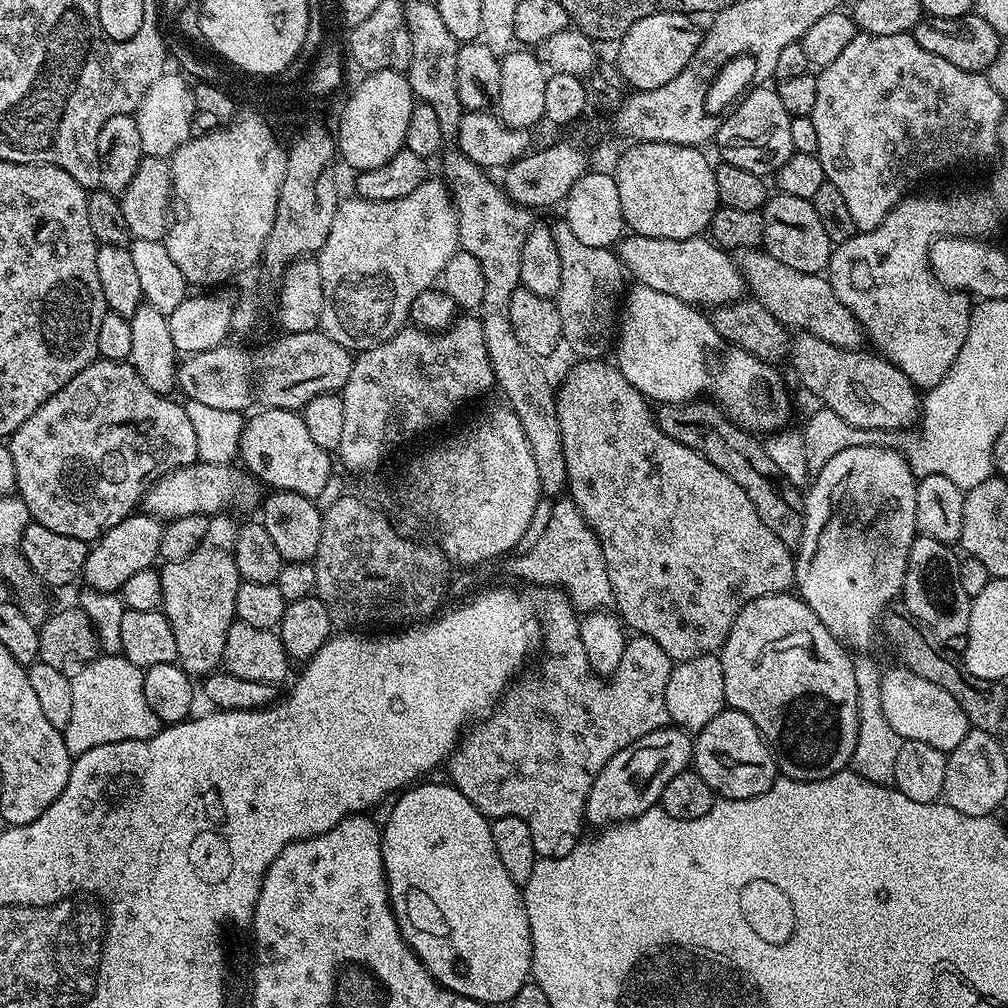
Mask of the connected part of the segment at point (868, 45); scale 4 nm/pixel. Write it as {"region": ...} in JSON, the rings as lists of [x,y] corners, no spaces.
{"region":[[[907,32],[866,36],[857,34],[816,76],[814,110],[811,118],[818,134],[816,155],[822,162],[825,181],[833,184],[846,201],[850,218],[860,232],[872,232],[896,203],[913,191],[912,183],[935,172],[980,164],[997,155],[1000,146],[1000,120],[1006,114],[1006,102],[990,86],[984,72],[961,70],[922,50]]]}

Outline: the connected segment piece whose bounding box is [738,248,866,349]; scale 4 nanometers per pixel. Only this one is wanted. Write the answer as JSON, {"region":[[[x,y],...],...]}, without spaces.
{"region":[[[760,248],[743,251],[738,263],[751,299],[766,306],[766,310],[770,310],[780,324],[814,334],[816,338],[822,338],[822,342],[830,342],[830,346],[859,349],[863,345],[860,343],[865,343],[863,328],[854,314],[838,302],[838,294],[834,294],[830,282],[823,275],[794,270]]]}

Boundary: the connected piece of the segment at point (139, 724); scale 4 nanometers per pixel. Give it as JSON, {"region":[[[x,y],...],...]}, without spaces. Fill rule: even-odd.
{"region":[[[123,654],[97,655],[77,672],[80,673],[71,677],[70,722],[62,730],[73,757],[86,754],[86,750],[94,750],[94,746],[127,740],[149,740],[160,731],[160,719],[154,710],[150,710],[146,694],[142,694],[144,673]]]}

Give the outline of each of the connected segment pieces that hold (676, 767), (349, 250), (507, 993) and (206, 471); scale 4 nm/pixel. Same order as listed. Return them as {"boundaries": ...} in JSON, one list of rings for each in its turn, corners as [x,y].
{"boundaries":[[[[665,726],[630,742],[594,778],[586,802],[584,819],[589,825],[608,826],[613,822],[635,820],[646,810],[657,807],[662,790],[670,783],[674,774],[689,771],[692,764],[693,737],[682,728]]],[[[429,178],[422,186],[418,186],[418,190],[410,190],[410,194],[406,194],[404,198],[394,198],[393,200],[364,200],[355,194],[349,196],[349,200],[341,199],[337,203],[334,226],[330,226],[330,234],[318,253],[320,273],[322,274],[320,328],[330,338],[334,338],[334,342],[338,342],[344,348],[359,354],[386,342],[409,323],[412,303],[416,301],[418,294],[422,294],[439,281],[440,272],[446,266],[446,262],[450,262],[450,258],[460,248],[460,235],[456,225],[456,207],[452,205],[452,193],[448,191],[448,185],[444,183],[443,179]]],[[[420,782],[415,786],[409,786],[395,797],[396,805],[388,812],[388,821],[382,824],[382,831],[380,834],[380,849],[382,850],[382,866],[384,867],[384,877],[388,883],[388,901],[392,903],[392,912],[396,915],[396,921],[400,927],[400,933],[404,935],[404,940],[412,948],[413,954],[419,958],[424,964],[424,968],[430,973],[441,986],[446,990],[450,990],[454,994],[462,994],[466,998],[474,998],[482,1006],[488,1004],[504,1004],[507,1005],[514,998],[514,994],[518,994],[518,990],[522,990],[522,986],[529,983],[532,974],[532,931],[530,930],[530,922],[526,914],[526,906],[524,905],[524,898],[522,895],[521,885],[514,882],[514,878],[510,878],[510,874],[506,874],[505,868],[502,866],[502,858],[498,858],[498,850],[494,846],[494,834],[492,833],[492,825],[487,816],[482,815],[473,804],[460,793],[457,788],[453,788],[451,783],[443,782],[444,784],[424,784],[428,782]]],[[[197,462],[175,468],[148,487],[142,508],[149,516],[167,522],[177,516],[206,516],[223,513],[231,504],[240,508],[252,508],[261,503],[262,488],[247,471],[235,472],[232,464],[205,464]]]]}

